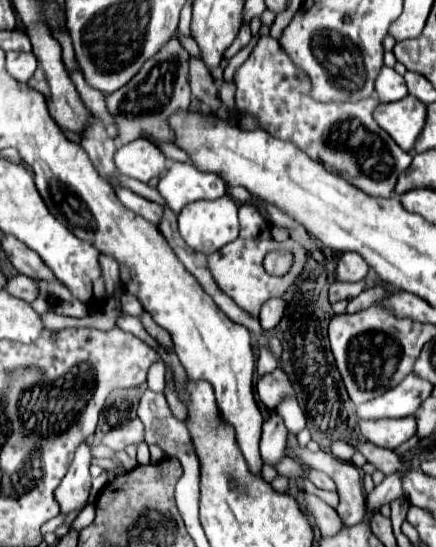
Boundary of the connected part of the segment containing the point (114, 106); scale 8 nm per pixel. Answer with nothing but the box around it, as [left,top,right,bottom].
[106,38,190,144]

